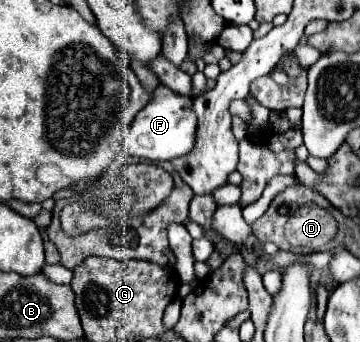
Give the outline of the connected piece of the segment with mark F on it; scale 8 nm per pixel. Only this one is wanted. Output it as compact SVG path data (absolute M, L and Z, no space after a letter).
M159 84L153 102L149 102L149 106L135 116L135 122L127 130L127 154L153 162L183 156L193 148L195 128L197 120L191 110L191 98L175 94L173 90L167 90L163 84Z

